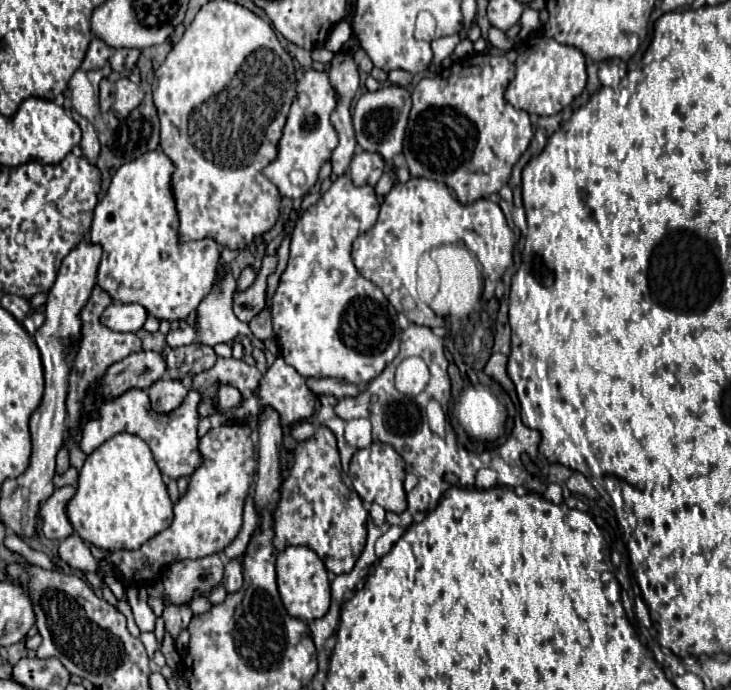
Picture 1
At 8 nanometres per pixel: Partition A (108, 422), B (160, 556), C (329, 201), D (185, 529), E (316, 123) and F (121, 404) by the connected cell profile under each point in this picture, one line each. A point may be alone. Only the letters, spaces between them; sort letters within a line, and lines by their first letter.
A F
B D
C
E

